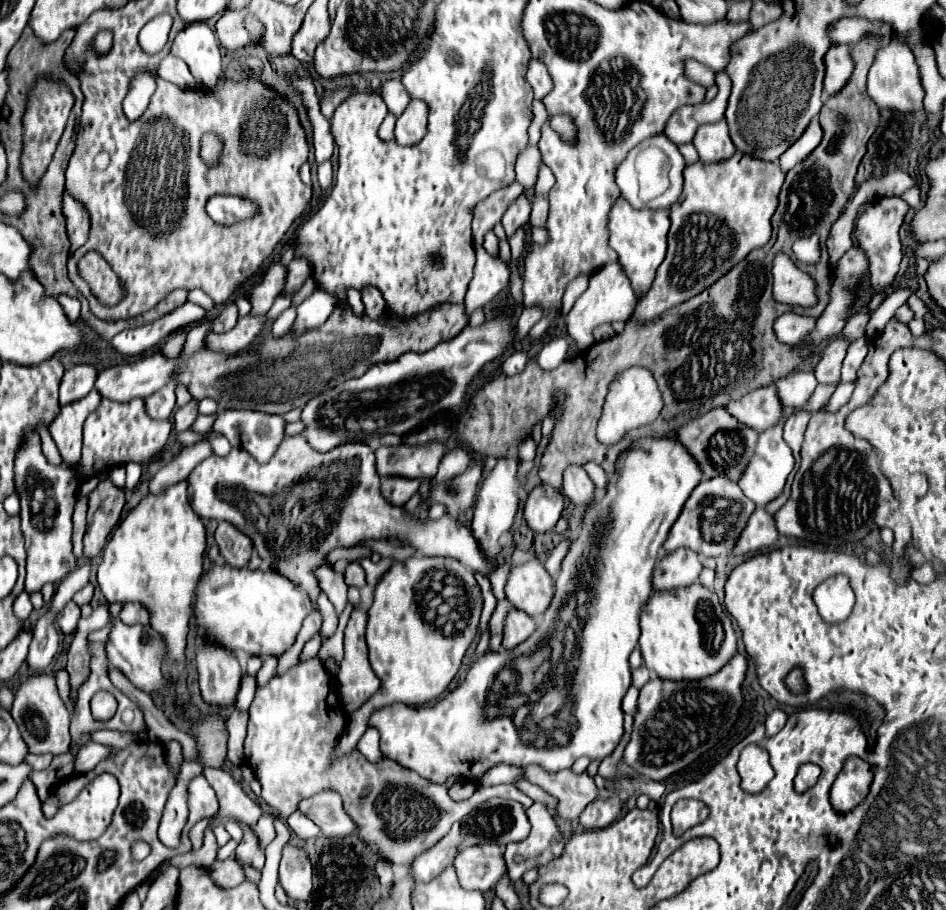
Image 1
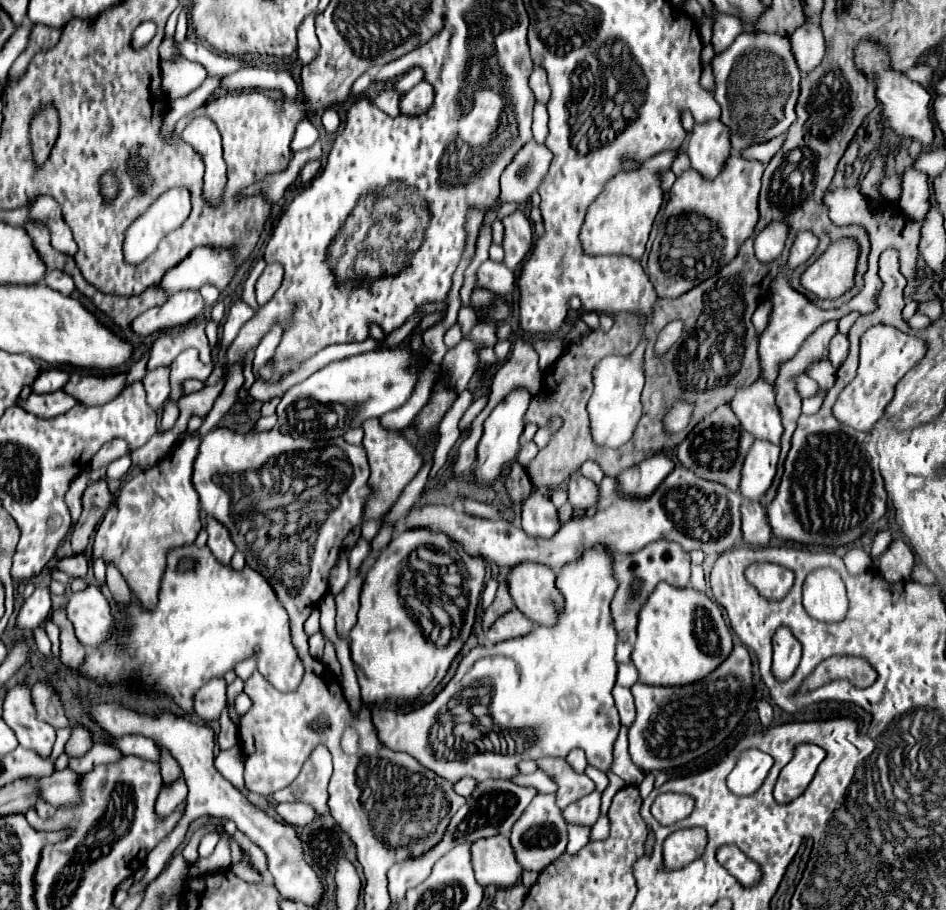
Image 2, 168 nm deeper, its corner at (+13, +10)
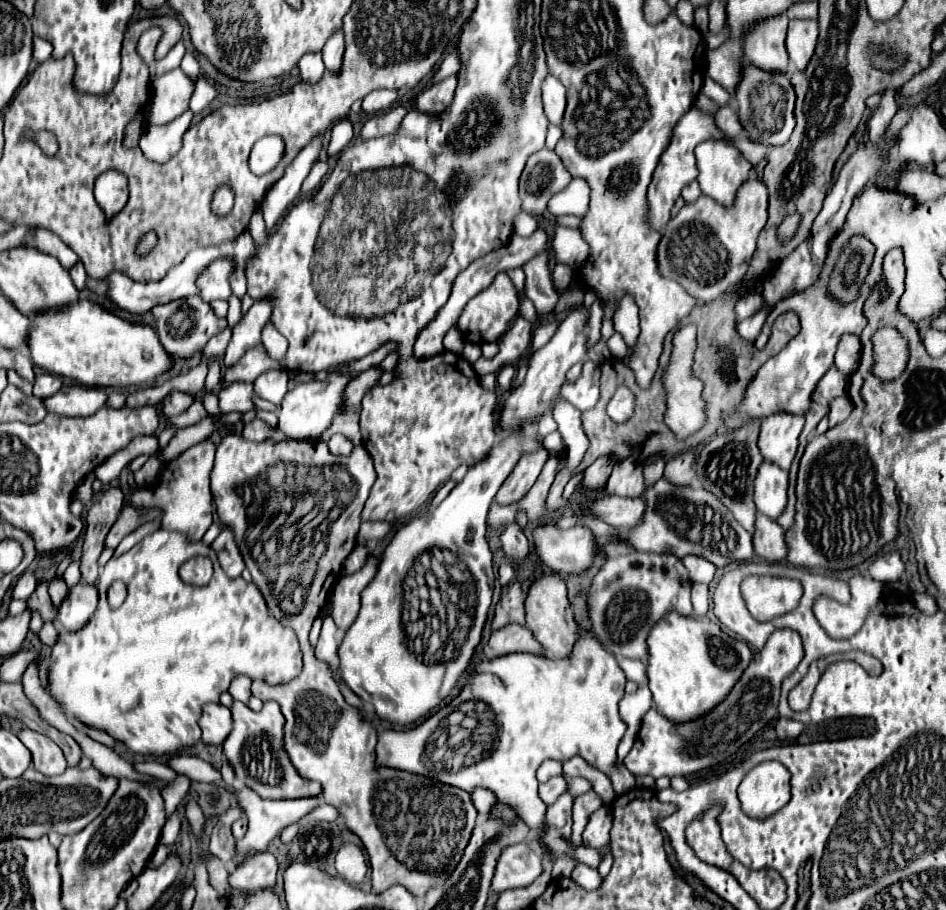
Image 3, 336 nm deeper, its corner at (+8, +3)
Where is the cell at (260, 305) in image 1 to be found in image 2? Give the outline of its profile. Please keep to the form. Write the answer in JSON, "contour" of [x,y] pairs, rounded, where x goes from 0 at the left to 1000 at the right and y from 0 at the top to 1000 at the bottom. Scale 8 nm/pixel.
{"contour":[[[230,382],[223,385],[223,399],[214,400],[209,393],[207,385],[195,385],[180,402],[180,422],[182,422],[182,433],[180,442],[188,444],[188,440],[195,435],[192,422],[201,415],[207,418],[218,418],[222,413],[229,397]]]}

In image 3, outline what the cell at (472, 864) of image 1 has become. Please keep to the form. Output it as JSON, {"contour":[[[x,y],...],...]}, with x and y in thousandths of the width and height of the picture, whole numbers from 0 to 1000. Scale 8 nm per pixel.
{"contour":[[[544,926],[530,935],[519,977],[532,981],[536,977],[557,975],[572,962],[572,940],[557,926]]]}

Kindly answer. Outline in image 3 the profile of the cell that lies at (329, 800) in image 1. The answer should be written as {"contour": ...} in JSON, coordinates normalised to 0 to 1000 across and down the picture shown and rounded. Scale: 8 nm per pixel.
{"contour":[[[246,770],[244,784],[246,784],[246,801],[236,816],[236,827],[244,836],[255,860],[265,865],[278,878],[325,878],[341,874],[337,860],[318,856],[303,836],[303,827],[299,827],[301,788],[291,770],[280,773],[278,781],[274,784],[265,781],[261,775],[253,770]]]}

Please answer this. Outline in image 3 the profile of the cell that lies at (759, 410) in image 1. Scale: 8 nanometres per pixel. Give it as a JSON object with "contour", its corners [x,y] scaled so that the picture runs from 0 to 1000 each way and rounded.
{"contour":[[[821,452],[813,458],[804,458],[800,489],[809,507],[815,507],[832,518],[842,498],[845,489],[842,480],[847,471],[849,471],[849,456]]]}

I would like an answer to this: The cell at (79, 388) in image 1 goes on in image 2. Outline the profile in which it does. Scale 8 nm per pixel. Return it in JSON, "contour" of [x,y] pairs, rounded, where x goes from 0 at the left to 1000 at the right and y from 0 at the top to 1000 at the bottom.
{"contour":[[[51,404],[40,411],[40,415],[34,420],[34,431],[38,433],[51,433],[57,429],[66,429],[72,420],[72,411],[63,404]]]}

